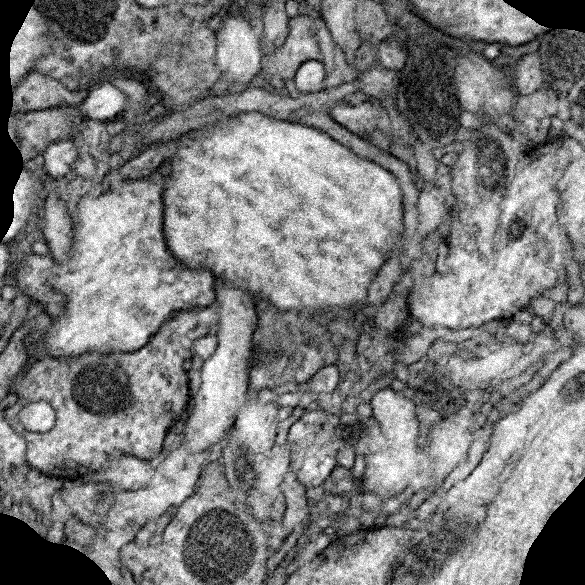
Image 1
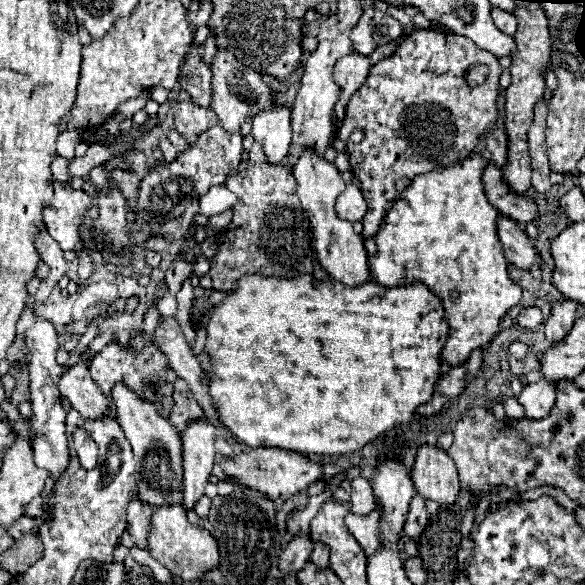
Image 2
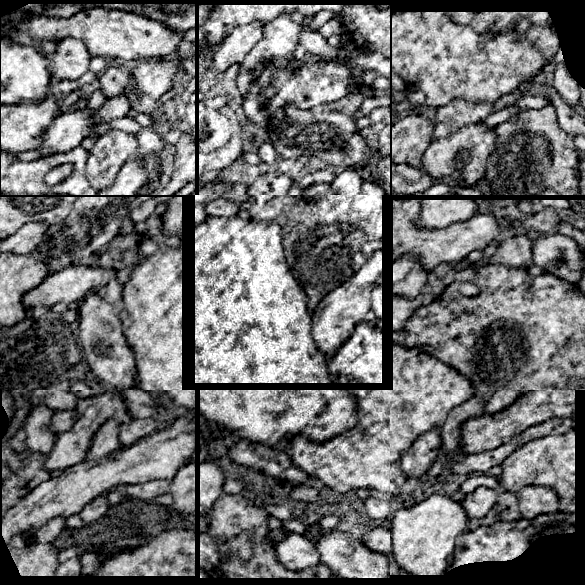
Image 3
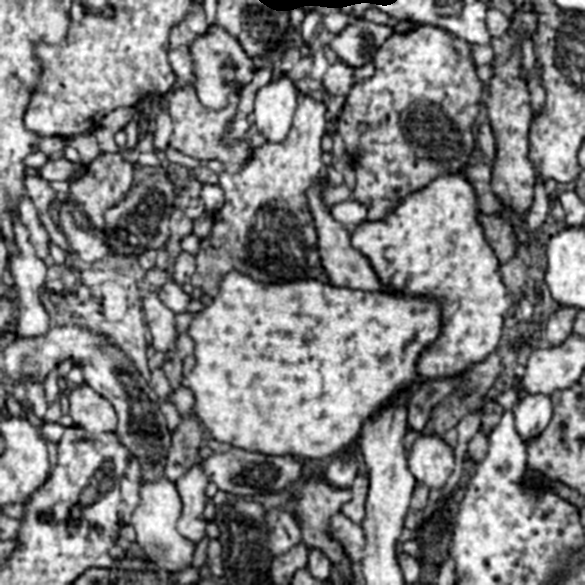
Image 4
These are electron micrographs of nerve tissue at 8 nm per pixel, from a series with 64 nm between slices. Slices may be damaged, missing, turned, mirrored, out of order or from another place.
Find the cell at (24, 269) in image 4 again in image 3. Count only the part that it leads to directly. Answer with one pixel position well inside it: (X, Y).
(156, 79)

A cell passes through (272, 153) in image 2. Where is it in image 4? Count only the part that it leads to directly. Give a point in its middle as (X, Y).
(275, 103)

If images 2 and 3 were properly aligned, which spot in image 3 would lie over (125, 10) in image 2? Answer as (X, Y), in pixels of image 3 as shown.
(479, 33)

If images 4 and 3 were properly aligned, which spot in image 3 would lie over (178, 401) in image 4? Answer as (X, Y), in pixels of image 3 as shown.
(133, 236)

